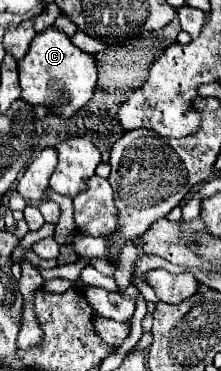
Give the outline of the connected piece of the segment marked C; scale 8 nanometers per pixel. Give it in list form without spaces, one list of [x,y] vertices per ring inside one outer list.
[[[49,28],[41,34],[35,34],[27,54],[17,62],[19,70],[19,84],[21,84],[21,98],[33,106],[45,104],[51,114],[59,118],[73,116],[79,108],[83,108],[95,90],[97,82],[97,68],[95,58],[83,50],[79,50],[63,30]]]

